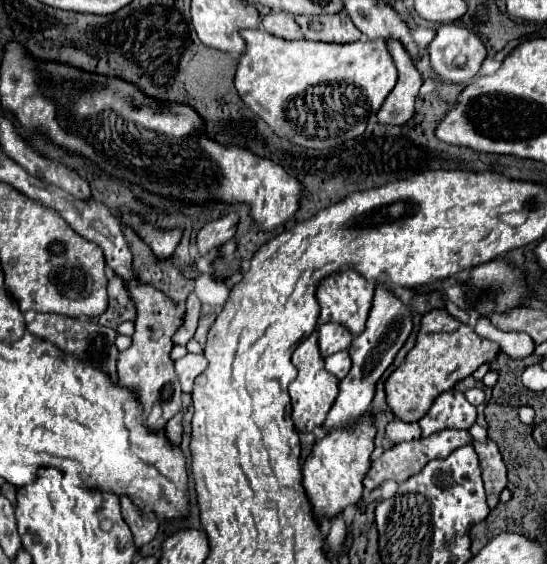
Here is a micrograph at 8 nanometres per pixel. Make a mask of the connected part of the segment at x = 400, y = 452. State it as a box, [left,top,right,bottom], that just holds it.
[363,430,469,490]

